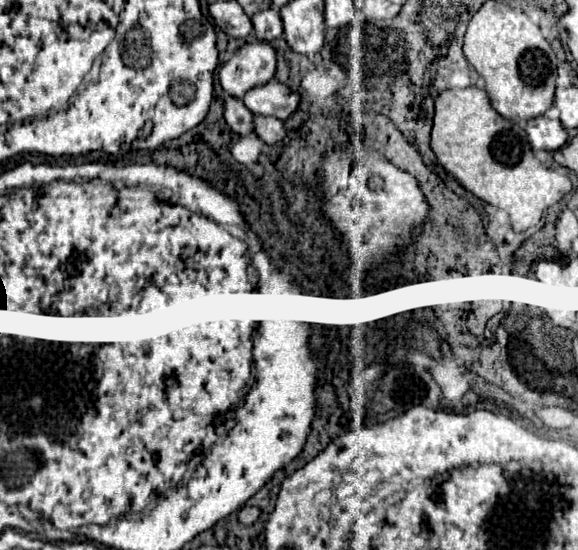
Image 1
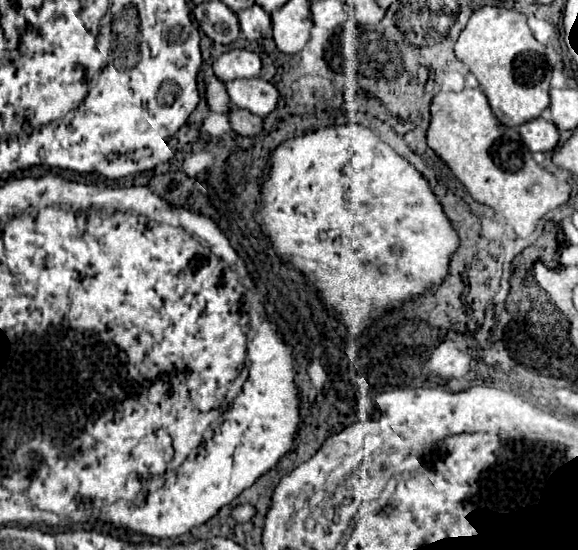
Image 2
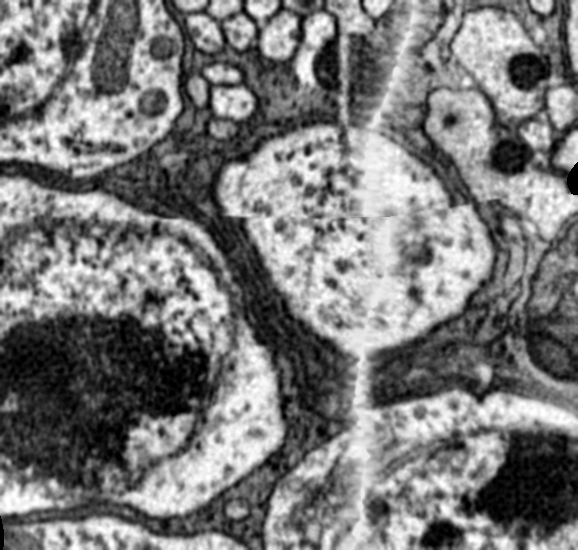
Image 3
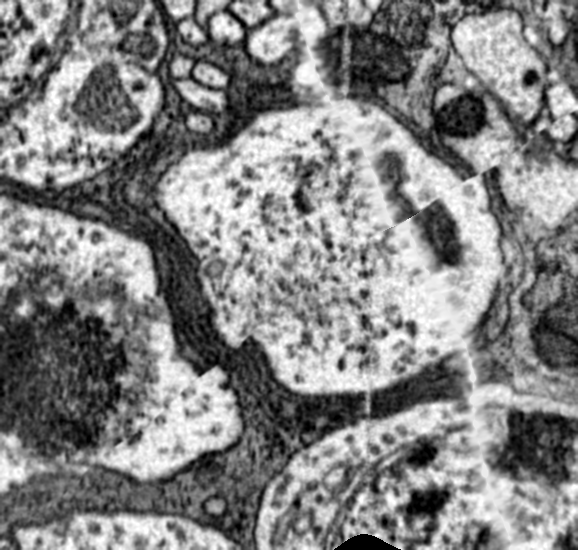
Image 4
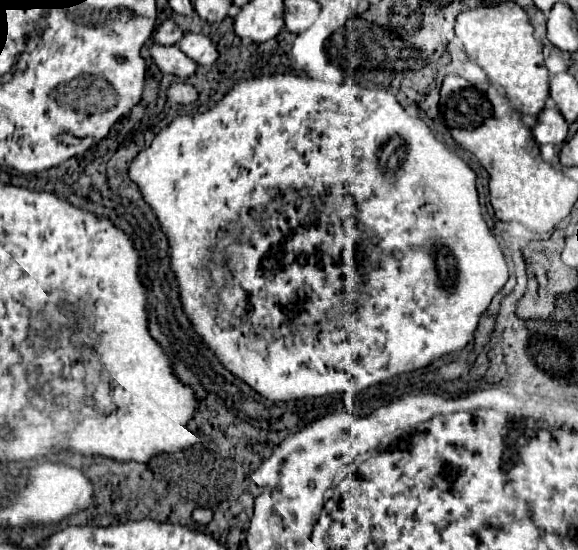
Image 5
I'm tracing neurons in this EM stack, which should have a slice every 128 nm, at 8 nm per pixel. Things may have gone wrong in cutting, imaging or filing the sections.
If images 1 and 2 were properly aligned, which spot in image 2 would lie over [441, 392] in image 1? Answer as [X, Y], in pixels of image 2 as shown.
[435, 372]

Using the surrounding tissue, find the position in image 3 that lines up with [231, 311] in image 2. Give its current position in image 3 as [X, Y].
[236, 309]

